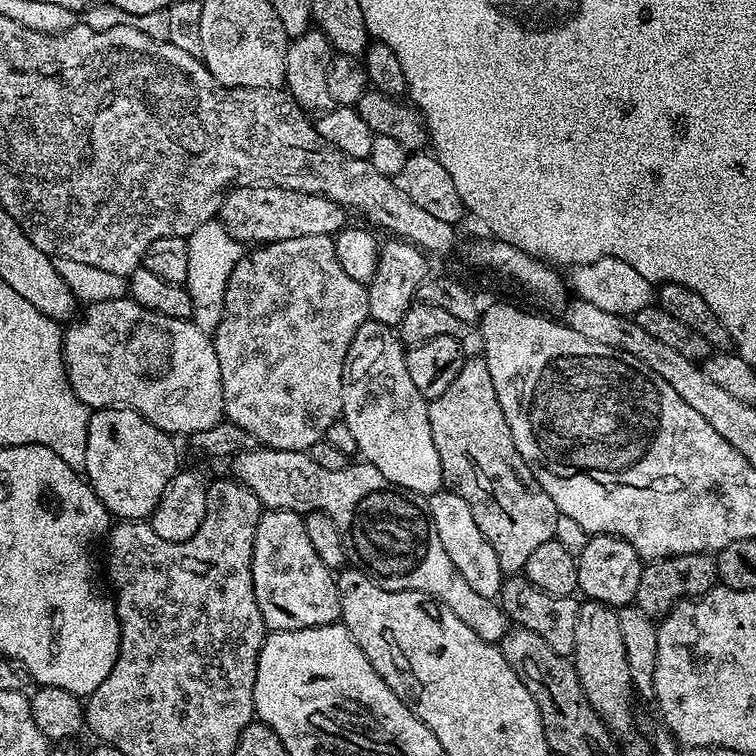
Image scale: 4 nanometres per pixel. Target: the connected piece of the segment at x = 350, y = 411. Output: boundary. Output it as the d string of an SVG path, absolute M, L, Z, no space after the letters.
M371 318L364 321L350 346L344 366L342 419L354 434L356 452L364 455L361 457L374 465L382 478L390 478L392 484L405 488L408 492L420 492L427 498L433 492L441 491L444 475L438 450L434 450L434 438L430 434L429 401L425 400L422 394L418 394L418 386L414 386L414 381L410 379L406 370L405 351L399 335L389 325Z

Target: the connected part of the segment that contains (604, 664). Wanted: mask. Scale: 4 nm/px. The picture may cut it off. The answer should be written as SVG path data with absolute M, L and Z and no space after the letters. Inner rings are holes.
M585 599L581 603L570 659L576 665L582 690L597 714L613 733L626 731L632 724L634 689L630 678L630 662L626 662L626 646L622 643L622 626L617 609L597 600Z

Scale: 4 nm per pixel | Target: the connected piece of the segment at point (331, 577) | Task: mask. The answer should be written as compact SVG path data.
M281 508L260 513L258 530L252 543L254 598L262 610L265 629L273 632L302 630L335 624L340 620L340 595L333 569L318 558L306 535L304 516Z

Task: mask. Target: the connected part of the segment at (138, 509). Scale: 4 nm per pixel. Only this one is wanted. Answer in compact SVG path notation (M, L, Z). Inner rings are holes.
M97 408L89 415L82 472L109 514L141 522L151 517L178 471L172 440L169 433L129 408Z

